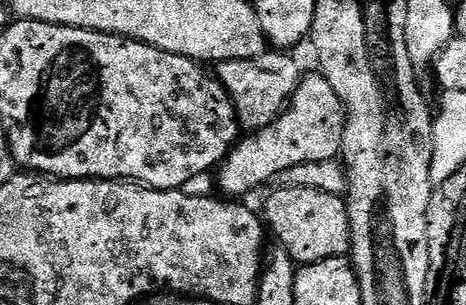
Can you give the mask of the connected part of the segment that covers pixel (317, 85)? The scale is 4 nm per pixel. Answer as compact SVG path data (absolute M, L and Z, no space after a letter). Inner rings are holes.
M307 72L290 97L290 104L271 125L243 136L230 150L229 157L217 170L221 192L230 199L245 198L249 189L258 189L265 181L273 182L296 163L332 161L341 154L342 136L346 130L346 106L332 91L332 83L321 72Z

